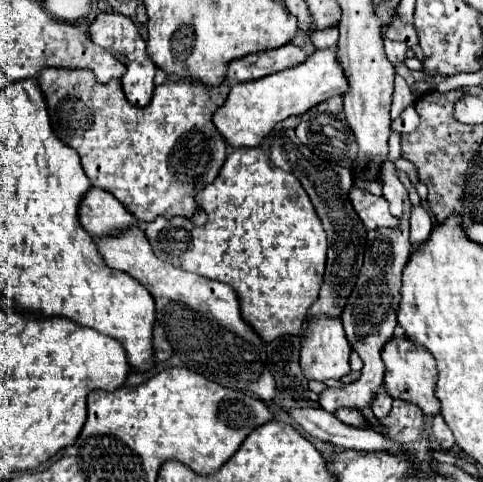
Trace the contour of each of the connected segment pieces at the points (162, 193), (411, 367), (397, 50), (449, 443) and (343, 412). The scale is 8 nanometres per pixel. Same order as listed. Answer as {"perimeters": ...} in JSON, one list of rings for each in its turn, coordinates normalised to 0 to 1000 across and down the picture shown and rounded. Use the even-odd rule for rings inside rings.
{"perimeters":[[[[89,143],[77,172],[97,210],[106,268],[135,301],[164,317],[172,355],[188,371],[188,384],[238,405],[255,429],[296,463],[308,463],[321,450],[354,454],[366,446],[387,450],[404,467],[429,459],[429,446],[416,442],[400,409],[453,363],[453,351],[470,330],[470,301],[437,251],[449,218],[437,210],[420,172],[346,164],[321,180],[313,214],[296,226],[263,210],[246,164],[205,176],[197,160],[188,160],[188,147]]],[[[814,699],[793,720],[793,753],[797,753],[797,807],[814,828],[839,828],[847,836],[859,836],[880,861],[905,861],[909,857],[909,828],[896,820],[901,811],[901,745],[884,724],[859,716],[843,699]]],[[[797,81],[797,110],[801,110],[801,122],[805,122],[814,135],[839,131],[839,122],[843,122],[843,93]]],[[[905,861],[905,865],[896,869],[896,907],[901,907],[905,919],[909,919],[913,927],[921,927],[921,932],[938,932],[938,927],[942,927],[938,898],[934,898],[934,890],[925,886],[925,878],[921,878],[921,869],[917,869],[913,861]]],[[[706,849],[692,857],[692,861],[710,878],[735,886],[752,888],[756,882],[756,865],[737,849]]]]}

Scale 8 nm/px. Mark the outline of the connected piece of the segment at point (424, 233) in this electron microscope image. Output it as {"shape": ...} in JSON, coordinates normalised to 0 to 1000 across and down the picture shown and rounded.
{"shape":[[[855,429],[851,434],[851,512],[867,512],[884,500],[888,483],[896,475],[896,459],[892,459],[892,446],[872,429]]]}

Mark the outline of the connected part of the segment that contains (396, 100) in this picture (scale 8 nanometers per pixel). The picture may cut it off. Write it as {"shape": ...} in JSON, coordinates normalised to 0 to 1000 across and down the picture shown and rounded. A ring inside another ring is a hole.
{"shape":[[[818,164],[818,189],[814,189],[814,218],[810,218],[810,247],[822,247],[830,230],[859,214],[859,201],[843,176],[839,164]]]}

